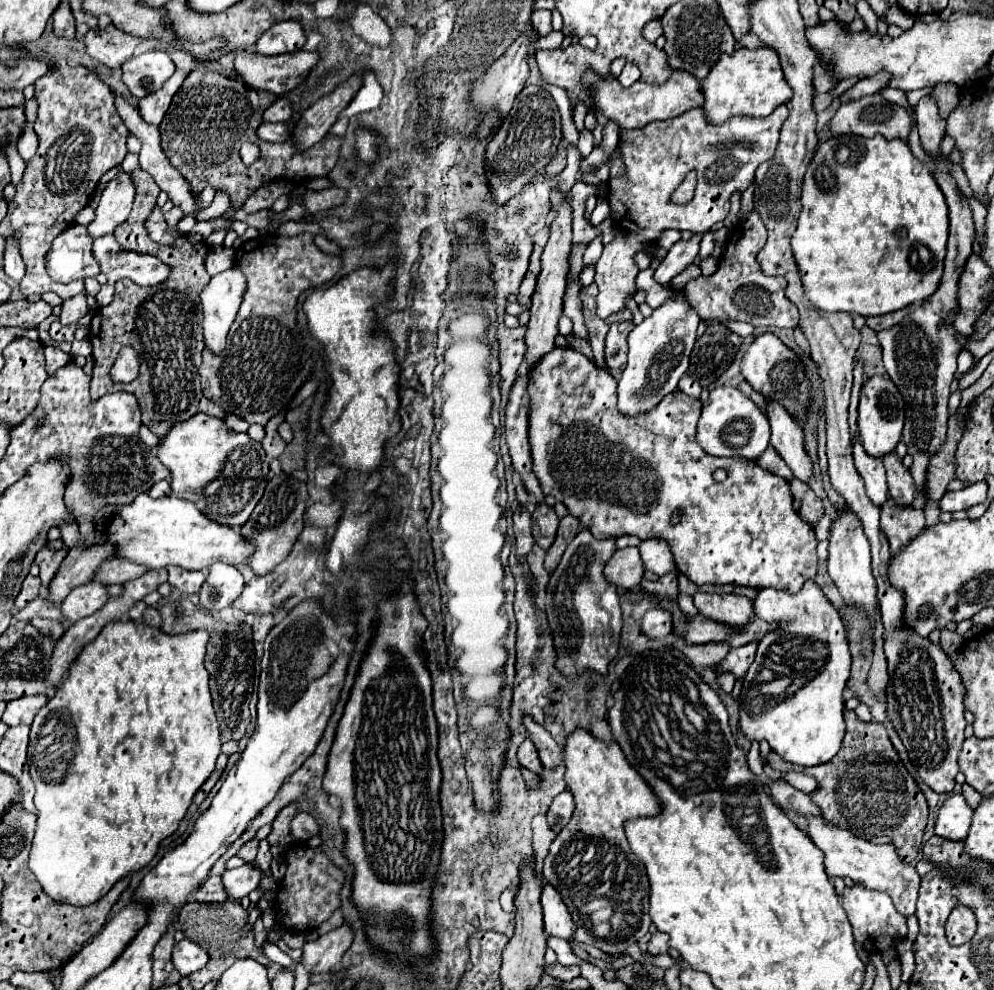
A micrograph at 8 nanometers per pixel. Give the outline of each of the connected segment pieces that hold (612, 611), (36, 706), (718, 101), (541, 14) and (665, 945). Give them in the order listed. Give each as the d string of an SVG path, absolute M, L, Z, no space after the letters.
M589 528L579 530L547 584L545 612L559 654L557 666L569 678L575 678L583 670L607 674L607 666L617 654L621 632L619 594L603 578L603 562L611 558L613 550L616 550L615 538L597 540Z
M35 694L35 696L23 696L19 700L11 700L7 704L7 710L3 714L3 722L7 726L17 726L17 724L31 724L35 714L47 704L45 694Z
M767 46L755 50L737 48L731 56L721 54L699 84L703 94L701 110L705 112L705 120L709 124L723 124L733 116L767 116L791 98L791 86L783 78L779 56Z
M533 10L531 22L537 28L539 36L547 36L547 34L553 32L553 28L551 28L551 10Z
M655 932L647 944L649 944L649 950L647 950L649 954L653 956L665 954L669 950L669 936L665 932Z

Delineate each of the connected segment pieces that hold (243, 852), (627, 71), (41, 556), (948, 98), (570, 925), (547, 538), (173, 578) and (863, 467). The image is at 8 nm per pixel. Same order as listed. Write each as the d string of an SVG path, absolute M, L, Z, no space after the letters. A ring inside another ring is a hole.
M255 838L249 840L249 842L245 842L245 844L239 848L239 852L237 852L237 856L243 858L245 862L253 862L253 860L255 860L255 854L257 854L257 840L255 840Z
M627 62L625 68L623 68L623 72L621 72L621 76L619 76L619 82L623 86L631 86L635 80L639 80L639 76L641 76L639 68L633 62Z
M45 544L37 556L35 556L35 564L41 568L41 582L47 586L47 582L51 580L51 574L55 574L55 566L59 566L59 562L63 560L63 554L67 554L67 548L61 550L53 550L49 544Z
M935 84L929 98L935 100L935 104L939 108L939 114L943 118L947 118L947 114L953 110L955 102L959 100L959 88L953 86L953 84Z
M549 884L543 888L541 906L543 906L547 936L559 936L559 938L565 938L565 940L573 940L577 926L571 920L571 914L567 910L567 906L563 904L559 892Z
M545 502L537 504L537 508L533 512L533 538L543 550L547 550L553 544L557 526L559 526L559 518L557 518L555 510L551 506L547 506Z
M169 566L169 584L183 594L197 594L207 578L205 572L189 572L183 570L181 566Z
M859 440L853 444L853 458L855 458L857 472L865 480L865 490L867 490L869 500L875 506L883 506L889 498L889 486L887 486L883 462L877 460L877 458L867 456Z

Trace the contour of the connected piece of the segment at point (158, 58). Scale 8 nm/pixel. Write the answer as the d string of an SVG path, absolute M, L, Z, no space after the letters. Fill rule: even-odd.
M157 50L127 60L121 70L129 92L137 98L145 98L147 94L159 90L173 76L175 64L167 52Z

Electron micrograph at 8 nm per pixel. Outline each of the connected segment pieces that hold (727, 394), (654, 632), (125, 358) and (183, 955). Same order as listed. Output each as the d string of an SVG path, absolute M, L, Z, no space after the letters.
M719 386L711 390L709 402L703 404L697 442L711 456L743 456L755 460L769 444L769 420L739 388Z
M663 608L649 610L641 620L641 632L649 638L665 638L673 630L673 618Z
M127 346L119 352L119 358L111 368L111 378L119 382L131 382L137 378L137 372L139 372L139 356L135 354L135 350L131 350L131 346Z
M183 938L173 950L173 964L181 974L193 974L209 962L209 954L199 944Z

